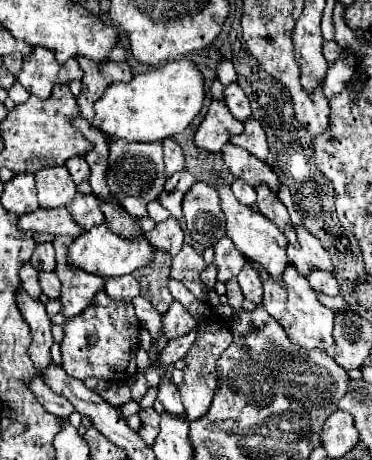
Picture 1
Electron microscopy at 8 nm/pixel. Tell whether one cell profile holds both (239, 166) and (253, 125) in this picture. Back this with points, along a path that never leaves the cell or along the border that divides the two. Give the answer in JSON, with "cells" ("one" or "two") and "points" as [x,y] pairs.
{"cells":"two","points":[[230,142],[232,145],[236,145],[236,147],[249,151],[260,161],[265,161]]}

